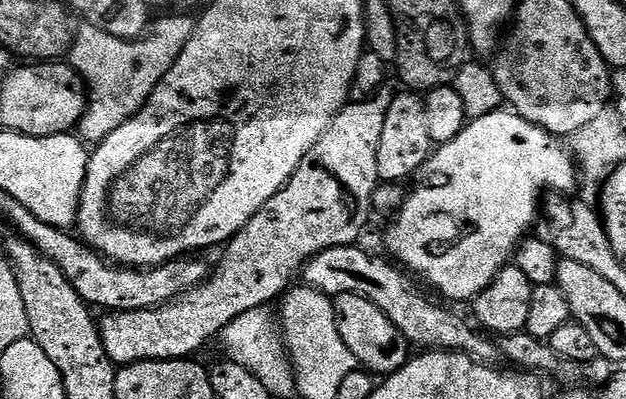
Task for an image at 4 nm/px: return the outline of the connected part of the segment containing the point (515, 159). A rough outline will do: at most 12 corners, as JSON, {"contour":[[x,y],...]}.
{"contour":[[470,118],[413,179],[389,253],[454,302],[490,287],[543,192],[555,135]]}

